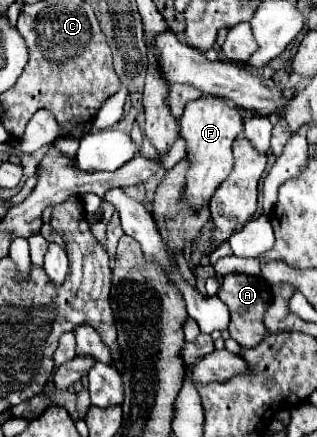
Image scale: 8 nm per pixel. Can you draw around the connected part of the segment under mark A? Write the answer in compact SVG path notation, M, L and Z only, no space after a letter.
M225 275L221 279L217 297L223 299L229 307L231 339L235 339L241 347L255 347L267 335L267 329L263 325L263 315L265 315L265 309L271 305L271 299L273 299L269 283L259 275Z

